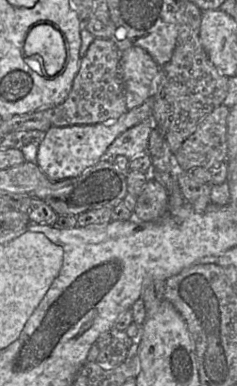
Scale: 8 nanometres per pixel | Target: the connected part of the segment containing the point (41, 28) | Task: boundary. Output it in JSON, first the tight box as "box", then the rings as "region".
{"box":[23,23,67,77],"region":[[[38,23],[30,29],[23,44],[23,53],[30,63],[34,58],[47,77],[61,73],[67,61],[63,34],[50,23]]]}

